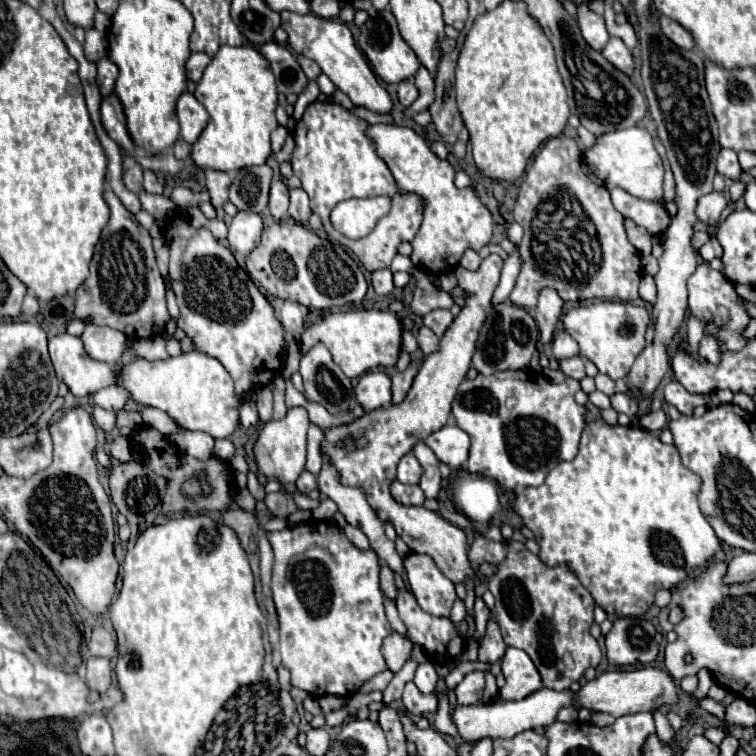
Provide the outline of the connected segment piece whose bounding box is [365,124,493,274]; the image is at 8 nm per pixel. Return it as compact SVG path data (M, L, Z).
M369 124L365 134L373 142L377 154L389 166L399 184L399 190L415 192L425 200L423 224L411 242L411 260L417 268L425 266L421 270L429 274L451 272L455 270L465 248L481 250L485 244L489 244L493 232L493 218L489 210L479 202L471 186L459 190L453 184L453 166L447 160L437 158L415 130L397 124Z

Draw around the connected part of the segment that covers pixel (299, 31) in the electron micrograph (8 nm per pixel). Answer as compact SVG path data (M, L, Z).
M283 12L281 14L281 28L289 36L291 50L295 54L303 54L307 58L313 58L321 66L321 72L327 74L331 78L331 82L341 92L345 92L355 106L363 106L363 108L377 112L377 114L389 114L391 112L391 108L393 108L391 94L377 82L377 76L369 68L363 54L355 48L351 30L345 24L325 20L325 18L315 16L311 12L309 14Z

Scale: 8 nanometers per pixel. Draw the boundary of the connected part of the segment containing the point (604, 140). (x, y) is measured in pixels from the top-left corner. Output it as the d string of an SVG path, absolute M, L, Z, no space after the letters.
M633 126L625 130L613 130L597 136L591 148L585 148L583 158L587 166L597 174L607 188L619 186L641 200L663 202L663 164L653 146L653 138L645 128Z

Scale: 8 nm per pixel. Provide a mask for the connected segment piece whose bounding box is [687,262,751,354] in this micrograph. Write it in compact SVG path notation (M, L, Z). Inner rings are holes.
M703 262L697 266L697 270L691 274L689 278L689 314L699 318L703 322L703 326L715 324L717 332L715 338L719 342L719 352L739 352L745 348L745 344L749 342L749 338L745 338L745 328L749 324L749 314L743 306L743 298L739 298L739 294L735 292L735 286L731 280L727 280L721 272L713 270L709 266L709 262Z

